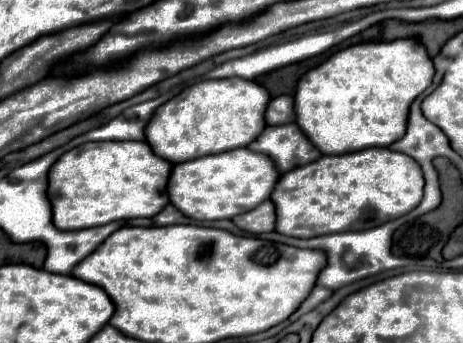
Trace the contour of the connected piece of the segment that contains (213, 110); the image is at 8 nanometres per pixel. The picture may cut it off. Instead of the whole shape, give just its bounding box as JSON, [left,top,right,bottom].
[145,80,269,164]

